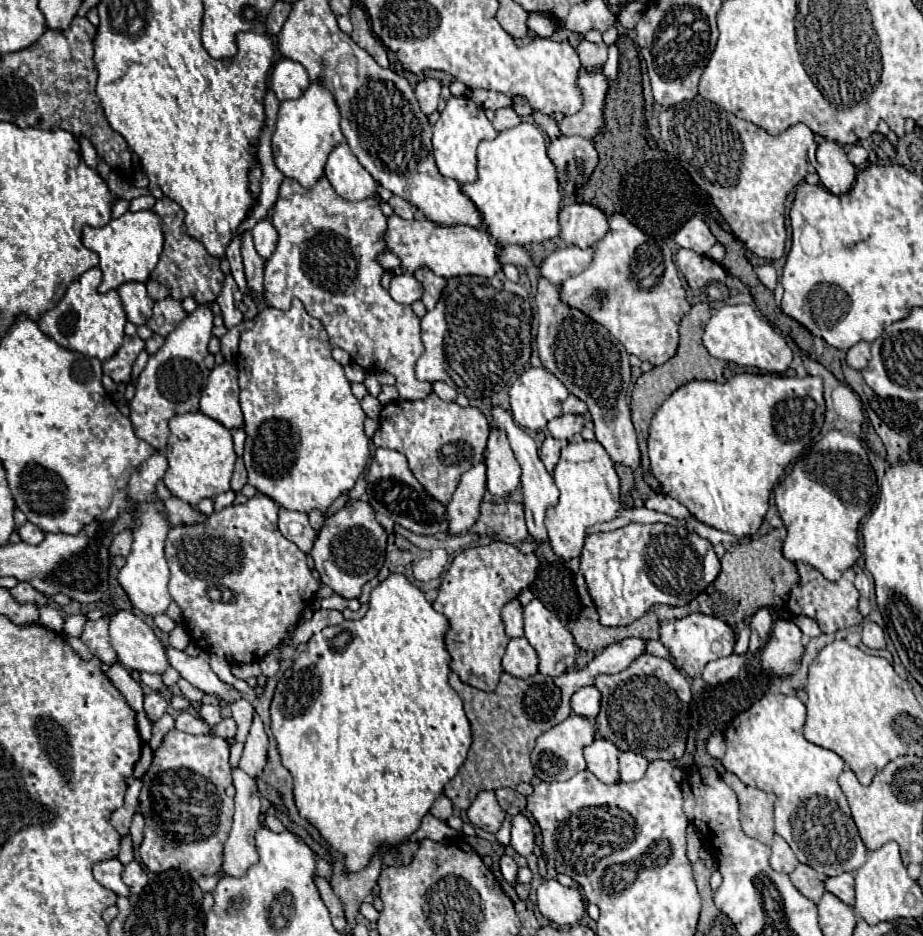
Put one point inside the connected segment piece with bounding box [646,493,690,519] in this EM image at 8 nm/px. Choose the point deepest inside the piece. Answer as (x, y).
(662, 503)

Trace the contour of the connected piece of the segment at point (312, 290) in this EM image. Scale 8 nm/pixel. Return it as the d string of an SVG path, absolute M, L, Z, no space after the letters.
M326 177L312 189L296 185L296 181L284 179L276 205L272 207L272 225L278 231L276 251L266 261L264 269L264 299L270 307L288 309L290 301L298 297L308 313L318 317L328 331L330 345L342 347L350 353L352 361L370 373L388 371L396 377L396 387L400 389L400 399L424 399L432 393L432 385L418 381L414 377L414 365L424 345L420 341L420 319L414 315L410 305L396 303L390 293L380 285L384 269L376 263L376 255L384 253L386 247L380 241L386 229L386 217L380 211L380 201L376 197L364 201L346 201L330 185Z

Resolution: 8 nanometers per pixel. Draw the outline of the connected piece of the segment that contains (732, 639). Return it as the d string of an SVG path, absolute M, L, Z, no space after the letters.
M692 613L680 619L660 621L658 631L660 631L660 643L670 651L670 661L690 677L700 677L708 661L728 657L734 651L736 643L736 635L730 625L704 613Z

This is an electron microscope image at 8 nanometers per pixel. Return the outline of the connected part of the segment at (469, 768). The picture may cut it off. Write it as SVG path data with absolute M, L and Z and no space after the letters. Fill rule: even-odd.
M622 639L608 645L602 653L598 653L584 669L566 671L560 677L548 677L536 673L528 679L516 679L508 673L502 673L496 691L486 693L464 685L456 673L450 673L450 685L464 701L464 711L472 729L472 745L468 751L468 759L458 769L458 773L446 783L444 795L458 809L468 809L480 789L500 789L512 787L518 783L530 783L534 777L534 769L530 763L530 751L536 743L536 737L562 723L570 715L570 697L580 687L594 685L594 679L604 673L620 673L626 669L638 655L644 653L642 639ZM524 685L524 691L522 691Z

